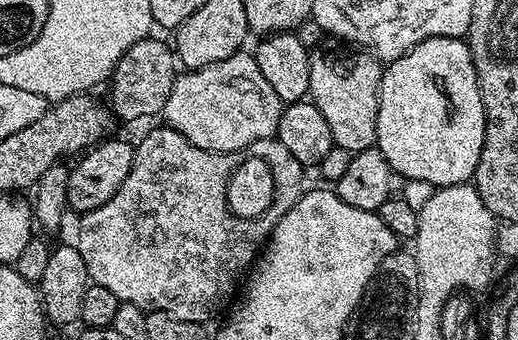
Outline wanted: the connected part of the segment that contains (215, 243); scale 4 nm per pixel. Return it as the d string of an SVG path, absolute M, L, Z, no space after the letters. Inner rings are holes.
M162 128L145 134L143 142L134 146L133 167L113 199L78 218L77 244L88 278L109 287L119 301L133 303L147 313L165 311L177 319L207 323L226 307L235 288L237 293L273 227L303 196L305 167L278 139L258 141L232 153L214 153L193 147L176 129ZM251 153L273 153L277 175L273 215L263 223L237 219L235 209L227 209L227 173Z

